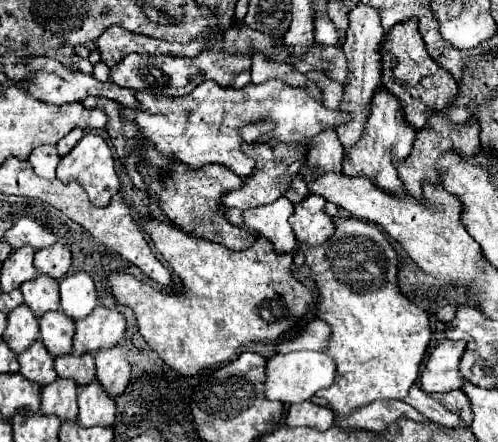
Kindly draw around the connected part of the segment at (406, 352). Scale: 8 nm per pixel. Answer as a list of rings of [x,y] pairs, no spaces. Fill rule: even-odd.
[[[334,218],[336,232],[322,246],[314,246],[306,252],[306,264],[310,266],[314,280],[318,284],[318,316],[326,320],[332,328],[332,336],[326,352],[334,356],[338,364],[338,374],[328,390],[318,392],[320,398],[328,402],[328,408],[340,418],[358,412],[358,408],[368,406],[378,400],[404,400],[410,388],[416,384],[420,374],[420,364],[424,360],[430,342],[430,320],[428,314],[414,302],[404,298],[398,290],[396,252],[388,238],[370,222],[358,218]]]

